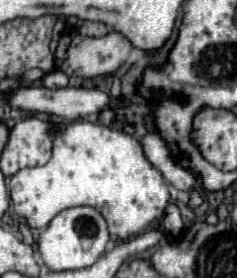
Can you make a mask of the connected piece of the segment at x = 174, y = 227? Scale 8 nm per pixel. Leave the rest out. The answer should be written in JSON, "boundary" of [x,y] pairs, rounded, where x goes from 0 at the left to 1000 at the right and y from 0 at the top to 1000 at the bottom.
{"boundary":[[[730,734],[705,741],[705,770],[696,770],[696,791],[688,791],[688,820],[696,820],[696,842],[713,856],[747,856],[755,835],[772,827],[772,799],[764,799],[764,770],[755,770],[747,741],[730,741]]]}

